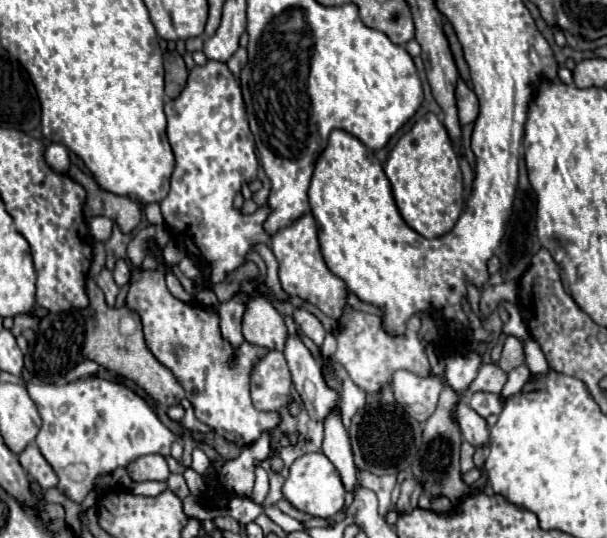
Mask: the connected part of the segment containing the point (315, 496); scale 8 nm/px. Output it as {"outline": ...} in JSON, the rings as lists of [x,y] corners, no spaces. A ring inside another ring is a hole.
{"outline":[[[321,452],[319,454],[303,454],[301,458],[297,458],[289,468],[289,476],[283,482],[281,492],[293,508],[297,508],[299,512],[305,512],[309,516],[333,518],[337,512],[341,512],[343,502],[345,502],[343,482],[339,478],[335,466]]]}

